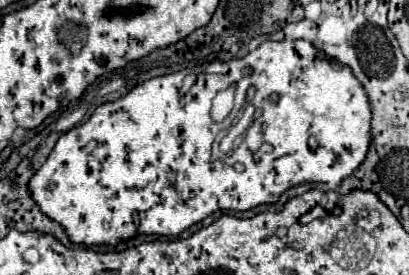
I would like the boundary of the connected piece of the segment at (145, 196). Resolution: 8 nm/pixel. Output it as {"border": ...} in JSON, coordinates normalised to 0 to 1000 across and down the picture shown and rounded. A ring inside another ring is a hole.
{"border":[[[650,149],[641,156],[631,178],[611,185],[601,207],[587,207],[587,215],[567,215],[562,229],[562,258],[553,273],[523,273],[523,265],[499,265],[494,251],[474,258],[474,302],[460,331],[450,331],[450,280],[465,273],[469,258],[465,251],[445,251],[435,265],[421,265],[421,273],[396,273],[396,280],[377,280],[337,316],[328,316],[313,345],[284,360],[279,375],[254,375],[244,389],[235,389],[235,404],[225,411],[225,425],[171,469],[166,484],[156,484],[137,520],[137,535],[127,542],[127,556],[117,564],[112,593],[103,600],[103,615],[83,636],[83,651],[73,658],[73,702],[78,716],[88,724],[88,738],[98,745],[103,775],[112,775],[117,789],[127,789],[132,804],[142,804],[176,884],[210,884],[210,891],[244,891],[244,884],[259,884],[259,891],[284,891],[293,884],[298,869],[313,869],[313,862],[328,862],[337,847],[357,847],[357,855],[440,855],[450,833],[460,833],[465,818],[494,804],[499,789],[518,782],[523,767],[543,760],[543,767],[606,767],[626,745],[645,745],[645,738],[675,738],[680,716],[719,680],[719,673],[733,673],[733,665],[807,665],[807,673],[831,673],[836,651],[846,651],[895,571],[895,549],[905,535],[905,433],[910,433],[910,411],[905,411],[905,382],[900,382],[900,353],[880,309],[880,295],[861,273],[856,244],[841,244],[841,251],[817,251],[807,236],[807,222],[797,215],[782,215],[778,207],[778,185],[768,178],[763,156],[753,149]],[[553,316],[572,316],[572,396],[562,404],[562,418],[543,440],[543,447],[528,447],[518,440],[513,425],[513,382],[518,382],[518,360],[528,353],[528,338],[548,331]],[[621,316],[626,338],[611,375],[601,364],[601,331]],[[616,444],[626,444],[626,469],[631,451],[641,458],[641,484],[631,484],[626,469],[611,476],[611,505],[606,513],[587,513],[587,505],[562,505],[562,465],[589,465],[589,491],[594,491],[611,462]]]}

